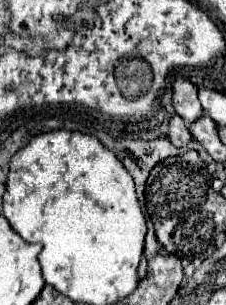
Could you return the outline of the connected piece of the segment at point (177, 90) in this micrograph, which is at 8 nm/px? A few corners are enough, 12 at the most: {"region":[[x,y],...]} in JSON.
{"region":[[183,77],[173,83],[173,107],[187,123],[205,113],[197,87]]}

